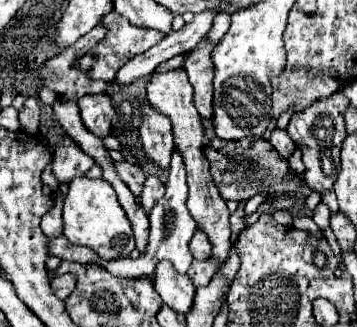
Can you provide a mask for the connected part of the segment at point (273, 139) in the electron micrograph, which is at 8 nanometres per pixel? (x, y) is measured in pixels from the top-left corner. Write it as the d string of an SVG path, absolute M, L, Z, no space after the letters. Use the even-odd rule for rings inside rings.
M275 127L275 129L271 131L269 143L271 143L275 149L279 149L279 153L281 153L285 159L289 159L289 155L291 155L293 149L295 149L295 143L291 141L291 137L285 133L285 129L279 129L279 127Z

